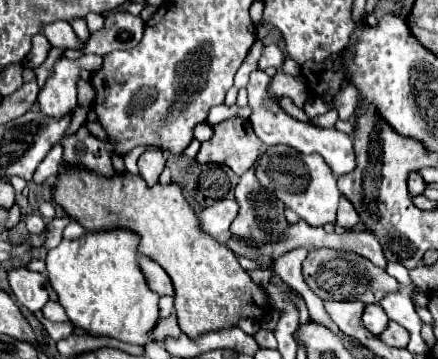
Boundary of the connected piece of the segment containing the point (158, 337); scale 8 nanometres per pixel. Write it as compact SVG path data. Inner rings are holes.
M171 314L167 318L161 318L159 324L155 324L155 332L151 332L151 342L165 342L167 338L179 338L183 332L179 328L177 316Z

